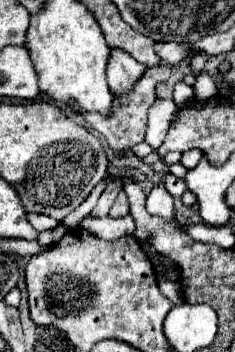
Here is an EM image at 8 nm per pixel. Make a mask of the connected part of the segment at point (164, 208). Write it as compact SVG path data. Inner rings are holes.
M163 180L157 186L153 186L153 190L149 192L149 196L147 196L147 210L153 216L163 218L165 222L177 222L175 208L173 208L173 196L167 192Z

